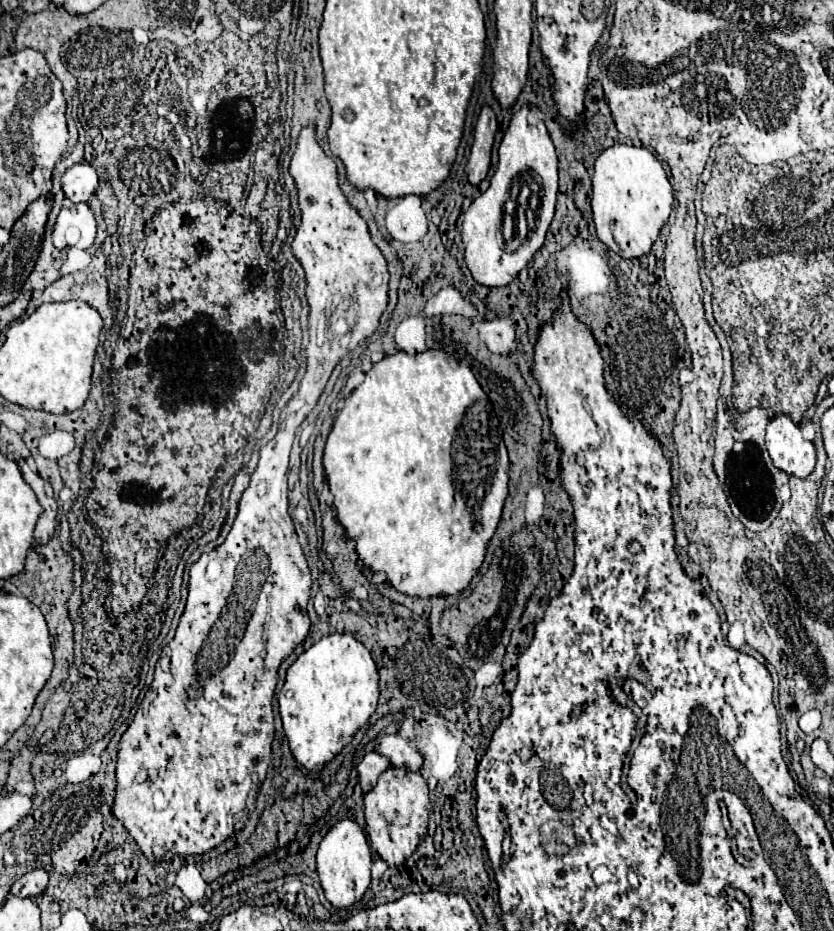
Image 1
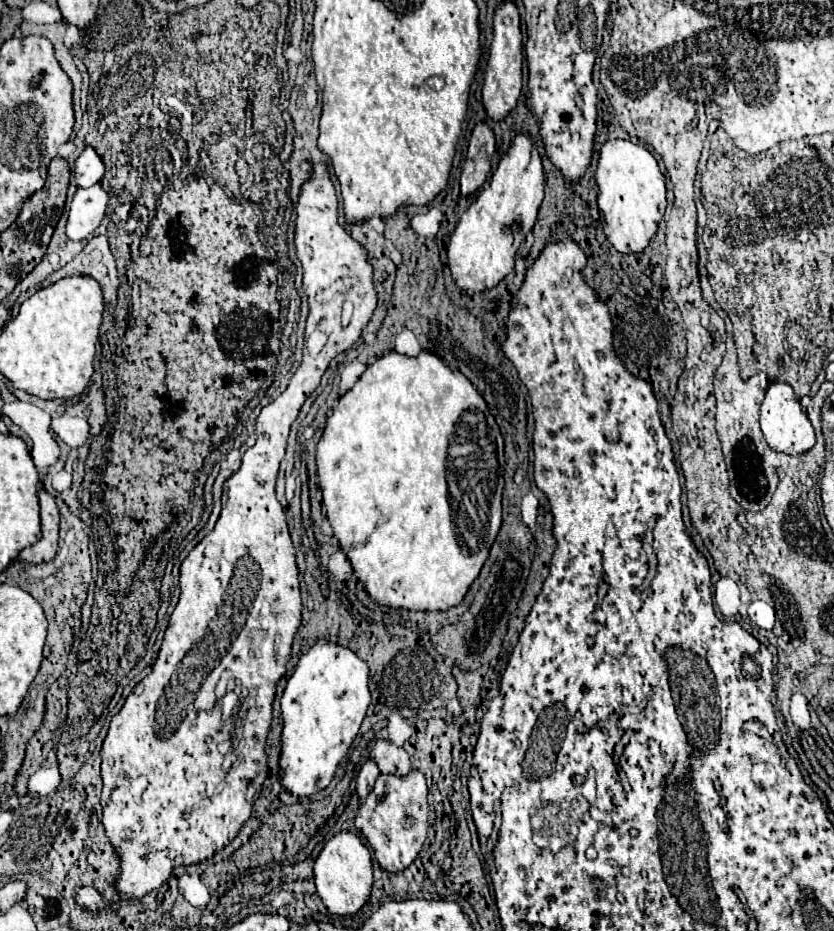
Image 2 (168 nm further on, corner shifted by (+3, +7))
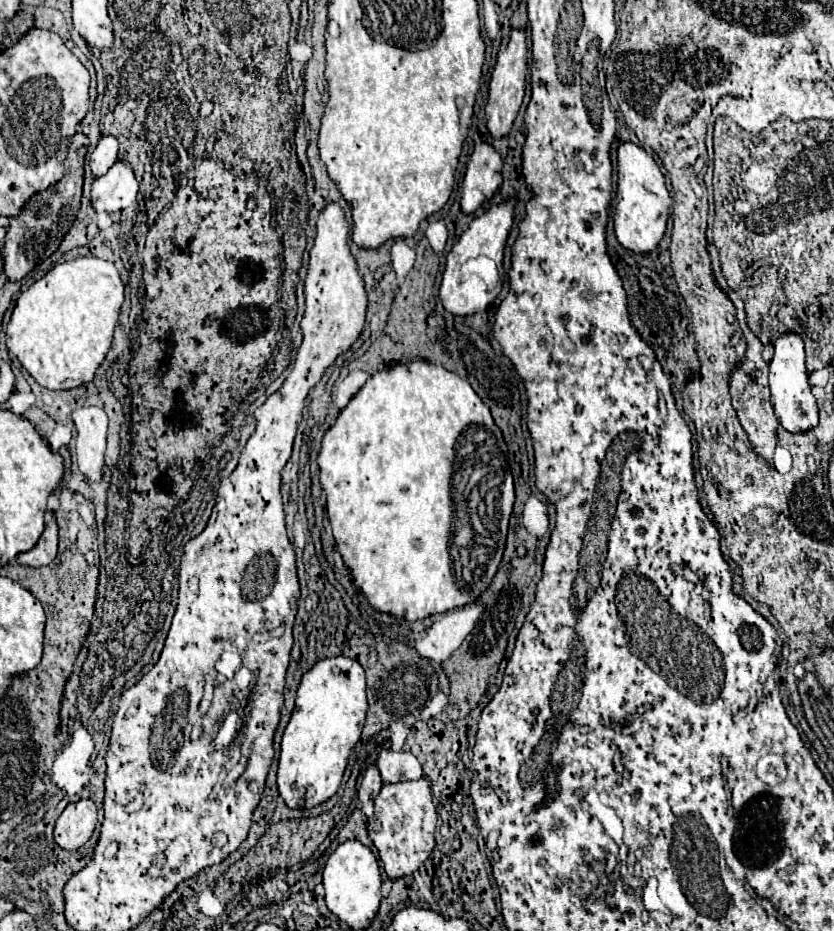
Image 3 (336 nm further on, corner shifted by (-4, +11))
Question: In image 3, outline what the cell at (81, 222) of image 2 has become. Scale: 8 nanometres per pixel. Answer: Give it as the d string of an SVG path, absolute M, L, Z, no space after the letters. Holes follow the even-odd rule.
M116 162L104 176L92 184L92 208L96 212L118 212L136 204L138 180L134 172L124 164Z

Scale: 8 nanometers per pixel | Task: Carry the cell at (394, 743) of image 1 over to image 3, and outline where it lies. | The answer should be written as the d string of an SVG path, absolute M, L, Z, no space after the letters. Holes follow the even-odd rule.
M382 750L376 766L380 768L382 780L388 784L402 782L402 780L418 780L422 776L422 768L418 758L412 752L404 750Z

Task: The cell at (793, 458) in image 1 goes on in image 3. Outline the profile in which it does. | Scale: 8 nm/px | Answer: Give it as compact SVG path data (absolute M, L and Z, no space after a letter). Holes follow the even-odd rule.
M784 334L774 344L774 358L770 362L770 402L778 422L788 432L802 434L818 426L818 404L810 392L804 366L804 344L796 334Z

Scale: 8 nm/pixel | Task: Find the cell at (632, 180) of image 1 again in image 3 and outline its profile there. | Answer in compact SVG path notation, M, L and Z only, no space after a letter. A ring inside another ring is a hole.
M624 142L616 152L618 162L618 188L614 206L614 230L618 242L636 254L650 252L658 246L666 232L670 216L670 194L666 188L664 174L660 172L654 158L638 144Z

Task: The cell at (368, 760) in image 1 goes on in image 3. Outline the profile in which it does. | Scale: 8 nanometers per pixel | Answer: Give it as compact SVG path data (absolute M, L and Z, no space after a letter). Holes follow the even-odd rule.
M370 766L364 774L362 786L358 790L358 800L360 800L360 808L364 812L364 816L372 816L374 814L374 798L378 796L382 788L382 778L380 778L380 770L376 766Z

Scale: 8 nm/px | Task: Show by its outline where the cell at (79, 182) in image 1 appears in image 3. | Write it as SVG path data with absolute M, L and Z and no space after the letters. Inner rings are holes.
M104 136L100 138L96 150L92 152L90 156L90 168L92 168L92 174L98 178L98 176L104 176L118 160L118 140L114 136Z

